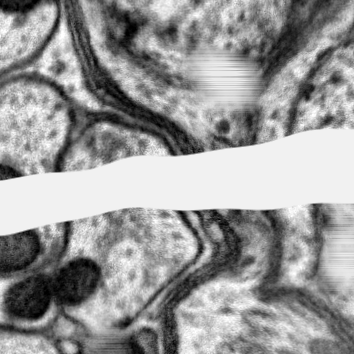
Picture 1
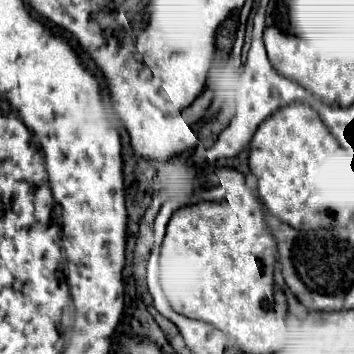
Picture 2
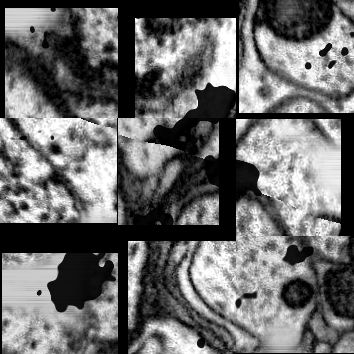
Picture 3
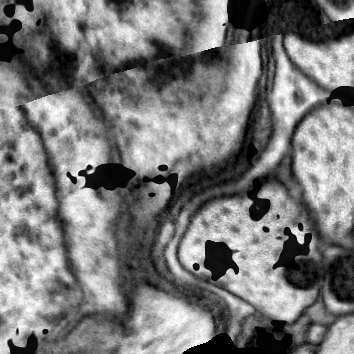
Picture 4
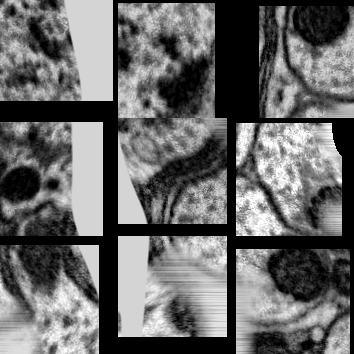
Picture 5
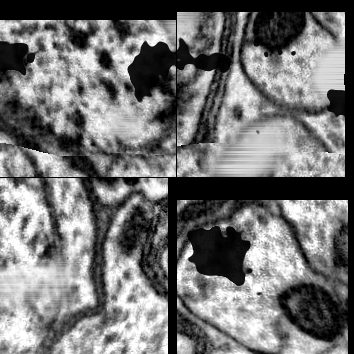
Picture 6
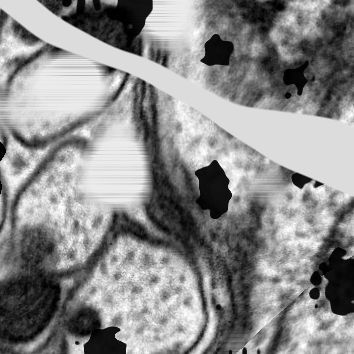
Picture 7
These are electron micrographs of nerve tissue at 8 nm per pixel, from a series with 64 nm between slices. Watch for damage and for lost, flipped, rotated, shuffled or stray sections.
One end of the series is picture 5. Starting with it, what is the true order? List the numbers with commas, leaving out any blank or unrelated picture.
5, 6, 1, 4, 3, 7, 2

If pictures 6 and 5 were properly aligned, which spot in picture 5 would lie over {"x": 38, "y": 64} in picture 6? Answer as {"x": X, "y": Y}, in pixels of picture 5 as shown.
{"x": 7, "y": 27}

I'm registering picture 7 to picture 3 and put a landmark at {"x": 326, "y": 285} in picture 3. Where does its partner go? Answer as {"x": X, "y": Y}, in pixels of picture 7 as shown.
{"x": 52, "y": 308}

